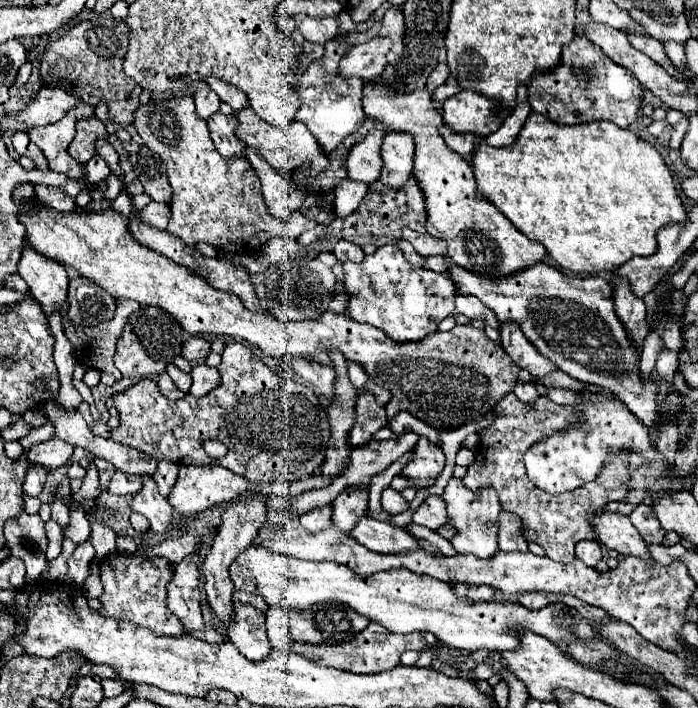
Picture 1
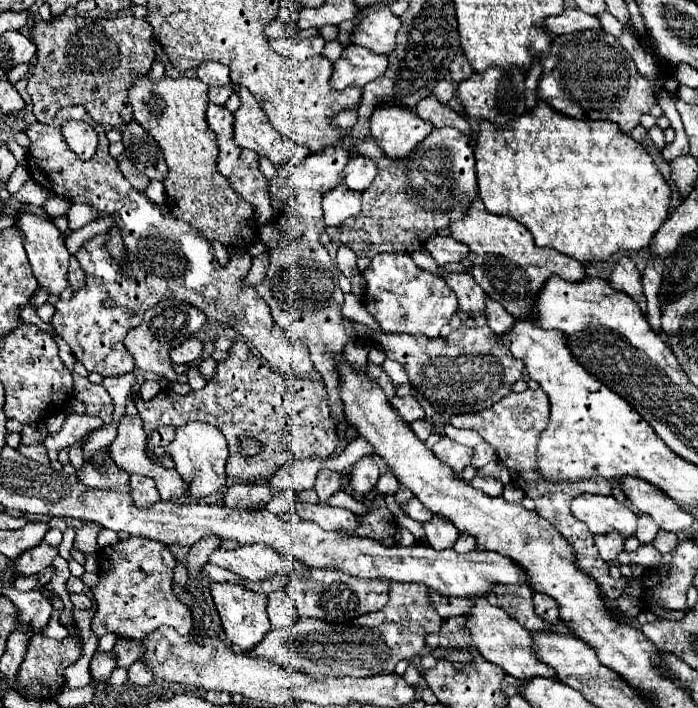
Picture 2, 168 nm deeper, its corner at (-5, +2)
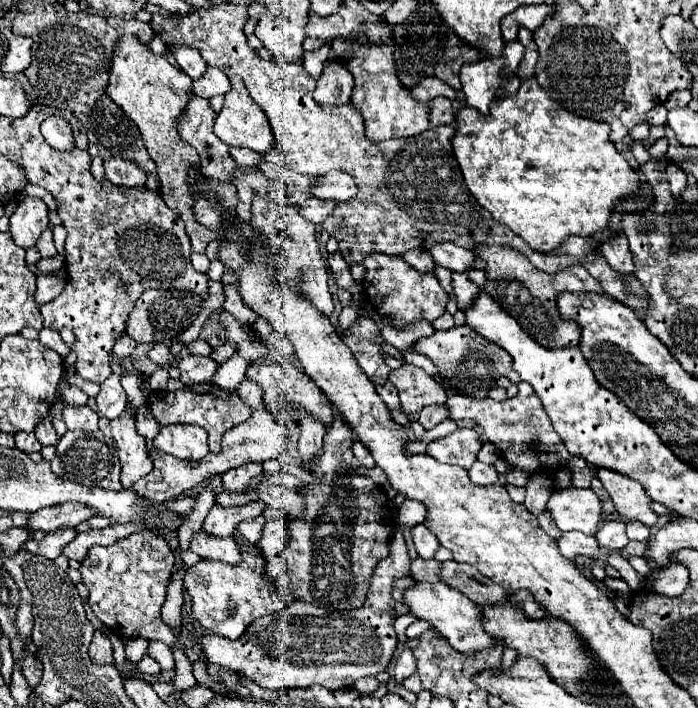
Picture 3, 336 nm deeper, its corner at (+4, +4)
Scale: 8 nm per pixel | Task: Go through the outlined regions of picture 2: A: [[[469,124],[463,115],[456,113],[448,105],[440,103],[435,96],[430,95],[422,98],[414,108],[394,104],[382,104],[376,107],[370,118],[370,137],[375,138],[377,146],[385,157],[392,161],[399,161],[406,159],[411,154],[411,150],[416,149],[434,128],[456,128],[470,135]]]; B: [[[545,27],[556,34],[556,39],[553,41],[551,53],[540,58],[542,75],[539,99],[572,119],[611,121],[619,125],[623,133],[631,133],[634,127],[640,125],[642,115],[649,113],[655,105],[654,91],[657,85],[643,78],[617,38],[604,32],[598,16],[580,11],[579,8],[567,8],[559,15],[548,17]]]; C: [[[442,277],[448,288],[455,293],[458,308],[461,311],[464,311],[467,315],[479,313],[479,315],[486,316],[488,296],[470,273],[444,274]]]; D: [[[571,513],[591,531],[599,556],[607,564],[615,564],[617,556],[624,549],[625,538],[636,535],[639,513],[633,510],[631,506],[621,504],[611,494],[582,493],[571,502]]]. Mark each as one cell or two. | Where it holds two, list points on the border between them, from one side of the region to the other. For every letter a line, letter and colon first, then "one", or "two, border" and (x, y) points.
A: two, border (414, 108), (424, 120), (432, 124), (433, 128)
B: two, border (603, 32), (587, 29), (556, 36)
C: one
D: two, border (593, 536), (616, 531), (624, 538)

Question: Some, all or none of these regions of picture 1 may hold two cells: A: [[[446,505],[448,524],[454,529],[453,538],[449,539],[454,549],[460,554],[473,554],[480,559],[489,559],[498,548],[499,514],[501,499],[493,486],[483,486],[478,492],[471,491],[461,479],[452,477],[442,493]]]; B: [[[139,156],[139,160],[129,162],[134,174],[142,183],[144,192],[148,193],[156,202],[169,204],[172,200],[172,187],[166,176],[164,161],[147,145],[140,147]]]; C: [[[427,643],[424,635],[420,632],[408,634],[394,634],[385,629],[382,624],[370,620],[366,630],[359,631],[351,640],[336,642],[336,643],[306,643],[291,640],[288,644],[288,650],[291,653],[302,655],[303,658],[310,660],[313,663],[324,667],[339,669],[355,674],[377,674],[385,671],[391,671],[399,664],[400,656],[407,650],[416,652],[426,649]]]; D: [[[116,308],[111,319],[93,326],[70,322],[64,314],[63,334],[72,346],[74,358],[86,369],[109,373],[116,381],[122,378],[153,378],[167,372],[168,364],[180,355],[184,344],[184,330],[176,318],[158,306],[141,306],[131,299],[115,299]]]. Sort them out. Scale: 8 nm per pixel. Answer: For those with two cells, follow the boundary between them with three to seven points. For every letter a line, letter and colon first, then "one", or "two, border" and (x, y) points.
A: one
B: one
C: one
D: two, border (141, 306), (128, 317), (120, 336), (115, 342), (113, 362), (123, 376)

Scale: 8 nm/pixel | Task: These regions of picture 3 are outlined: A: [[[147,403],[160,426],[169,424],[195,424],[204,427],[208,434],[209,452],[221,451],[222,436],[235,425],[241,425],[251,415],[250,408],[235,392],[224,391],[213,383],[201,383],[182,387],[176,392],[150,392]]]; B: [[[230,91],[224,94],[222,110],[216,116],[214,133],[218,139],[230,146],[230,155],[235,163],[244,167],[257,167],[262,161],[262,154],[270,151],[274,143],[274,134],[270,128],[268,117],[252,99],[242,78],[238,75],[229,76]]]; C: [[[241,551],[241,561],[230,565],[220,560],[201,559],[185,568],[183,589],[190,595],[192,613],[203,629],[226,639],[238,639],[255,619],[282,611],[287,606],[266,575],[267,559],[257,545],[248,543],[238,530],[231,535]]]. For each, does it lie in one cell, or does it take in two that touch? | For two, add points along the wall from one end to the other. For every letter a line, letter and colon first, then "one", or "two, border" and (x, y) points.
A: one
B: two, border (230, 146), (242, 146), (261, 154)
C: one

